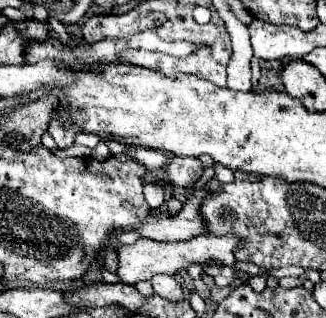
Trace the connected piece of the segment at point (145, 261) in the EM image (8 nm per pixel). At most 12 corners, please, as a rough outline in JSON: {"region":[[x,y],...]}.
{"region":[[236,236],[186,242],[140,238],[118,250],[124,284],[178,274],[192,264],[232,266]]}

